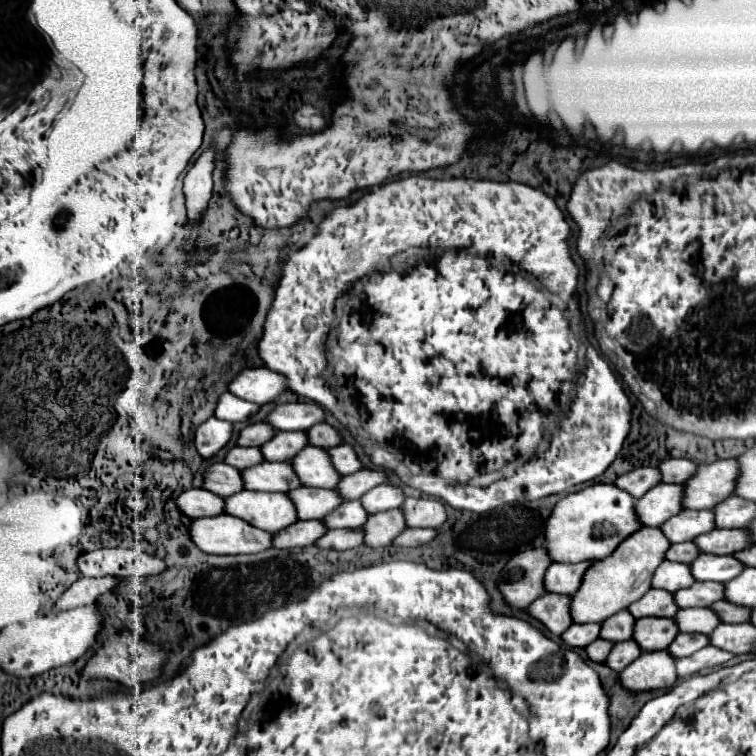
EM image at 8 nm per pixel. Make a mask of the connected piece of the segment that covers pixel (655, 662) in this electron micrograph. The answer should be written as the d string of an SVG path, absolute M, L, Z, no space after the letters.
M667 650L643 652L631 666L619 674L619 682L629 692L647 692L671 688L677 682L675 658Z

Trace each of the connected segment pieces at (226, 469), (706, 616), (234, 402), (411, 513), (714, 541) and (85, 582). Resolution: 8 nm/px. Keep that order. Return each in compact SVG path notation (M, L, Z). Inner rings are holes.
M217 462L205 470L203 488L207 488L209 492L213 492L217 496L231 496L231 494L243 490L243 480L241 480L241 474L237 468L229 466L225 462Z
M685 608L673 616L677 630L685 634L711 634L719 626L719 618L711 608Z
M223 392L219 396L219 402L217 402L217 408L215 408L215 418L219 420L225 420L225 422L247 422L253 414L257 414L259 406L257 404L251 404L247 400L241 400L229 392Z
M405 498L399 508L403 508L407 526L415 526L413 522L443 522L445 520L443 504L437 500Z
M711 530L707 534L699 534L693 542L699 546L699 552L705 554L733 554L745 546L751 546L747 532L743 530Z
M105 576L105 578L79 578L69 590L61 594L61 598L55 602L53 612L63 612L77 606L87 606L95 602L95 598L107 590L113 590L119 580Z

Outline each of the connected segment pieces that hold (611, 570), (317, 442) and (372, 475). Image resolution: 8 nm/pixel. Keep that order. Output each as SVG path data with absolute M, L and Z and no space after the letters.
M641 528L631 538L625 538L613 554L603 560L595 560L583 574L579 590L571 596L571 618L575 624L603 622L609 616L625 610L631 602L639 600L649 588L655 568L665 560L665 552L671 544L659 528Z
M325 422L311 426L311 430L307 430L307 440L311 446L319 446L319 448L331 448L341 444L341 436L337 434L337 430Z
M359 470L355 474L347 474L339 480L339 486L335 486L339 490L339 494L343 494L343 498L347 500L355 500L361 498L367 490L371 490L373 486L379 486L385 480L385 474L379 470Z

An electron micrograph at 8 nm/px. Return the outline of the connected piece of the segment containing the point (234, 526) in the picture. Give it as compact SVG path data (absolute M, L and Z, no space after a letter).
M217 514L217 516L193 520L189 526L189 536L193 544L207 554L255 554L271 548L271 538L273 538L269 532L253 528L241 518L235 518L229 514Z

